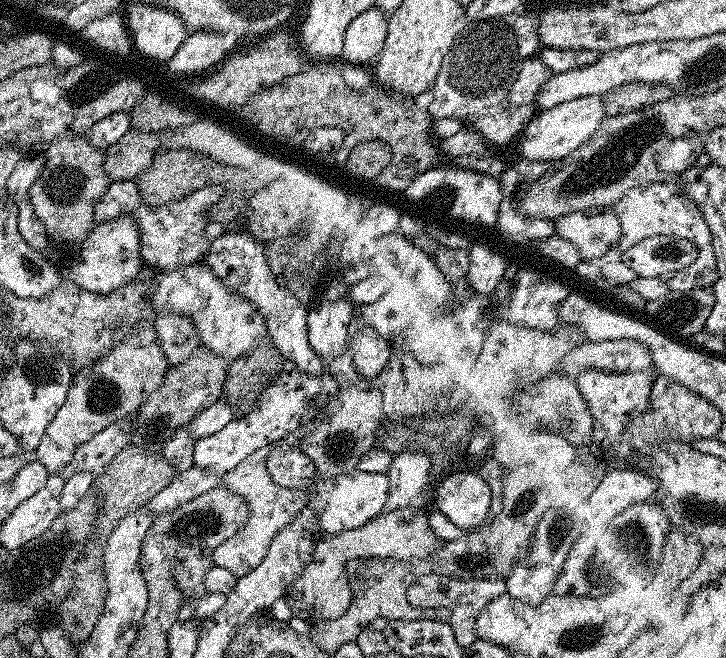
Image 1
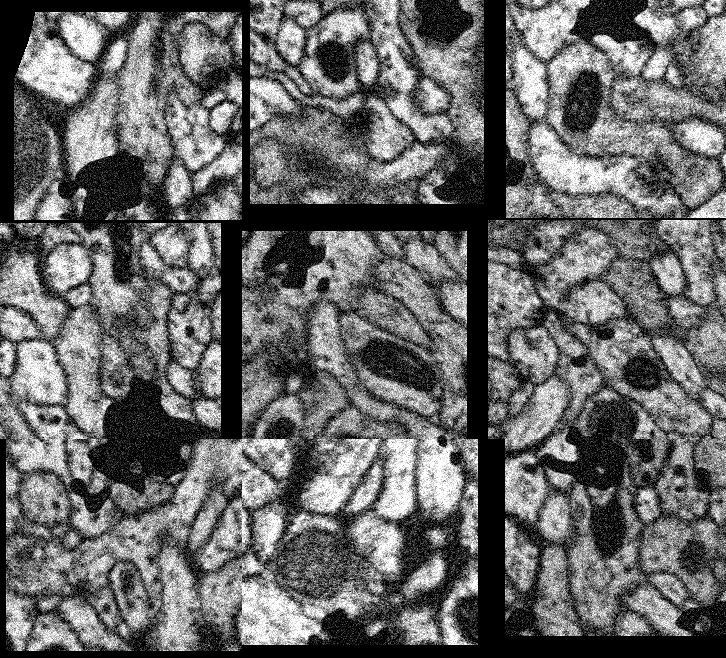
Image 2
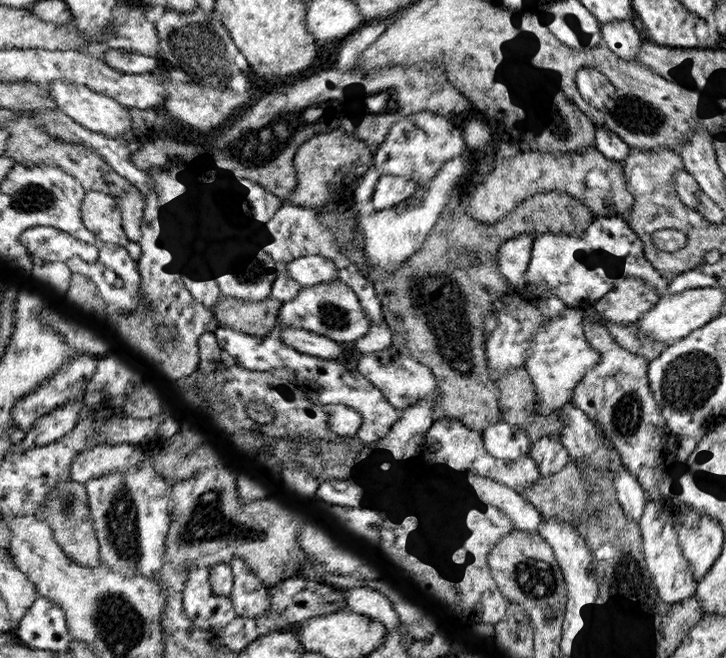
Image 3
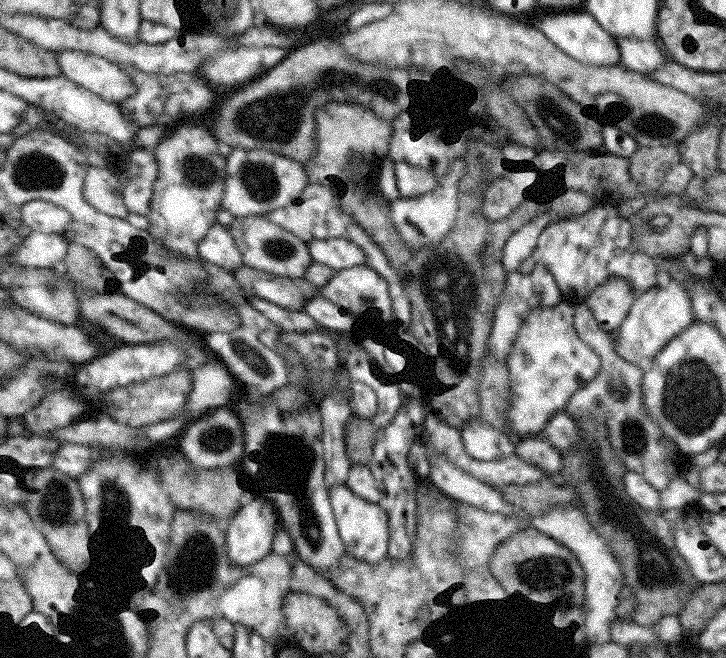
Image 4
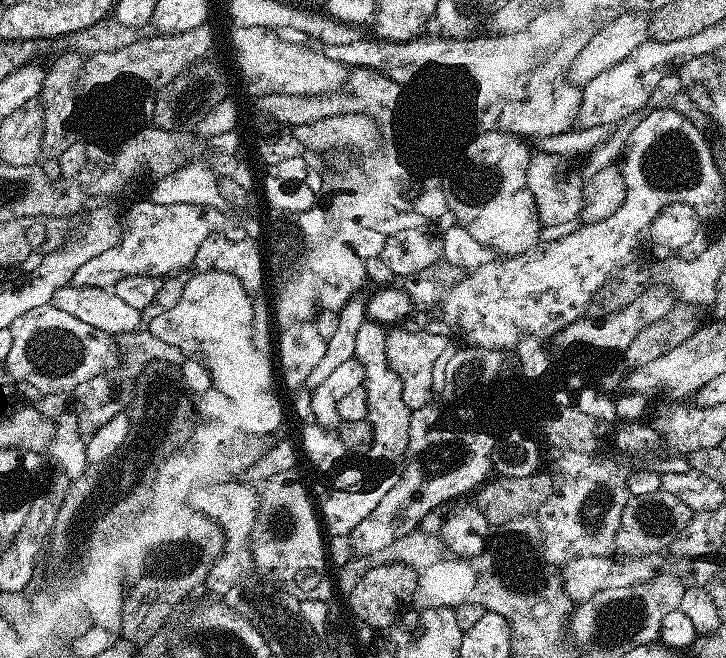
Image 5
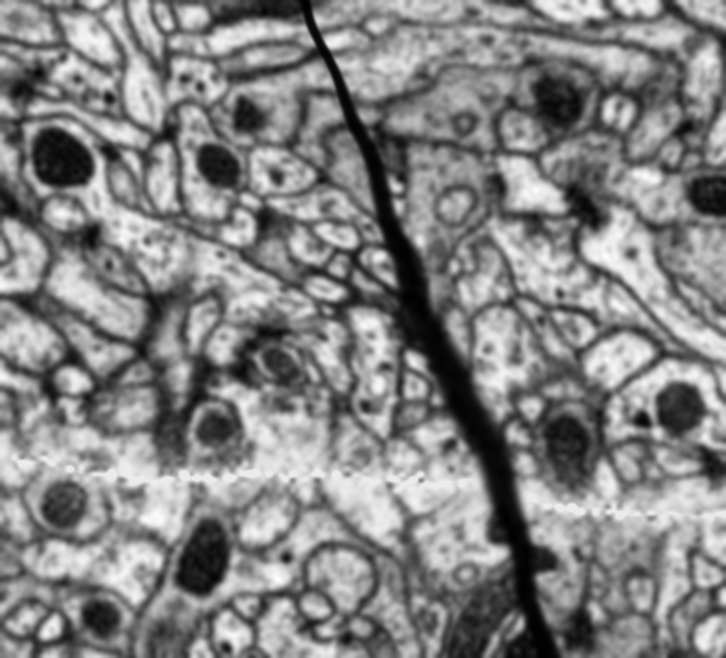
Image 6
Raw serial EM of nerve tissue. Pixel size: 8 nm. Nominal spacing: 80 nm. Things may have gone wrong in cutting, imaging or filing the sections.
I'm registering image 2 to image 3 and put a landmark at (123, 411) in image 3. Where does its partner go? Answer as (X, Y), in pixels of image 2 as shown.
(269, 332)

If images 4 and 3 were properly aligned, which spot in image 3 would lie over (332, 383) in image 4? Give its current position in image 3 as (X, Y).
(296, 410)

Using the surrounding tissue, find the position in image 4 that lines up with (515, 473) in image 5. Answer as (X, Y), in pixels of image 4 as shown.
(213, 459)

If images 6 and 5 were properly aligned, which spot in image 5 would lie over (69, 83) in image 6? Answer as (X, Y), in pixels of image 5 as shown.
(647, 78)

